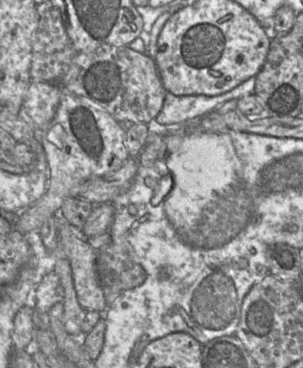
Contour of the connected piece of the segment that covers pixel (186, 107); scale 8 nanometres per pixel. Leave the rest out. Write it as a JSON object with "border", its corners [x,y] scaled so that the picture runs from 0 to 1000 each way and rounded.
{"border":[[[828,209],[769,242],[713,261],[607,258],[551,250],[525,310],[502,329],[528,342],[594,342],[634,326],[663,323],[736,280],[835,255],[842,209]]]}

